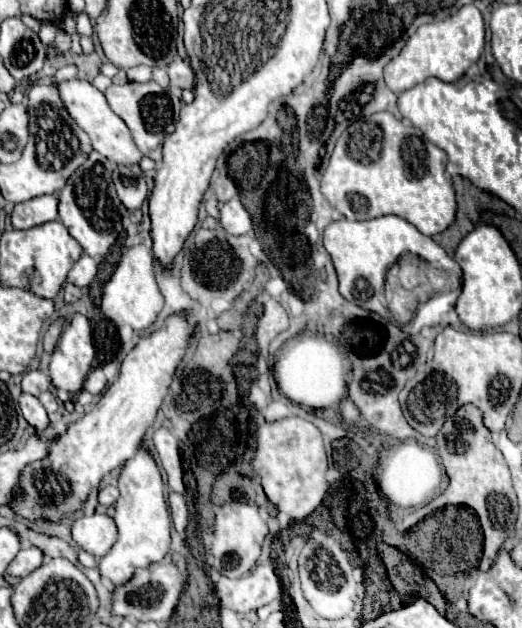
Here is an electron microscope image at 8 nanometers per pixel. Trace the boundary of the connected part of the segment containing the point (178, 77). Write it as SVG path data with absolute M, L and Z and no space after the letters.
M175 57L173 63L167 67L167 71L169 71L169 77L171 77L171 85L175 85L179 89L193 89L195 73L193 73L189 61Z

